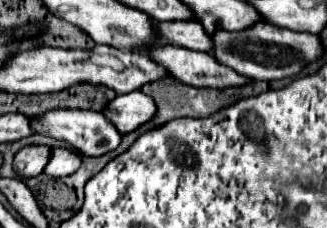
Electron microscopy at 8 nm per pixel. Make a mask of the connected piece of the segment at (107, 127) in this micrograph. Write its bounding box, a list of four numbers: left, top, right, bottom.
[31,108,121,156]

